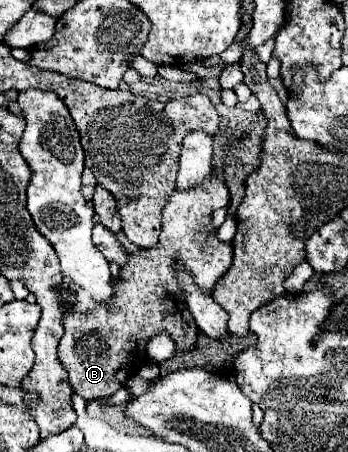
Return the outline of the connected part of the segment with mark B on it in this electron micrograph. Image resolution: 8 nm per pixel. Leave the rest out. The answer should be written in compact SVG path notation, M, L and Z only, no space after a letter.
M215 170L205 180L205 184L199 184L191 190L177 190L175 188L175 192L171 194L171 200L163 208L163 228L159 234L159 244L155 248L141 248L141 250L129 254L127 264L123 264L119 268L119 276L113 278L113 300L111 300L111 304L95 308L95 312L79 312L75 308L75 300L71 300L71 304L67 304L67 312L63 314L65 334L63 334L61 344L59 344L59 358L65 366L65 370L69 372L69 382L73 386L73 390L79 396L83 396L85 400L107 398L113 392L117 392L119 388L123 388L123 384L135 372L135 368L141 368L141 364L145 364L149 360L145 346L161 330L167 330L173 336L173 340L177 344L177 352L185 352L189 348L195 348L195 338L199 334L199 328L197 328L193 316L189 314L189 310L185 306L183 292L179 290L179 284L175 280L173 260L175 258L181 260L183 266L193 274L195 284L199 284L207 294L211 294L213 284L227 272L227 268L233 262L231 244L221 242L217 238L217 230L211 226L213 212L229 206L229 200L231 200L229 186L223 180L219 180Z

